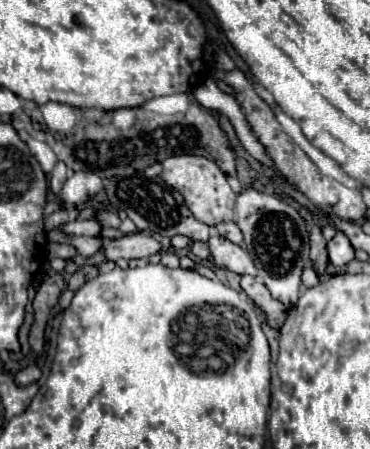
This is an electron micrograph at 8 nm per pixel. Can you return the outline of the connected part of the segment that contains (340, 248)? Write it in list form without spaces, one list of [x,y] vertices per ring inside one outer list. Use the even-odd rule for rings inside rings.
[[[338,232],[330,242],[328,242],[328,256],[330,256],[330,262],[338,268],[344,268],[352,258],[354,258],[354,248],[350,244],[350,240]]]

